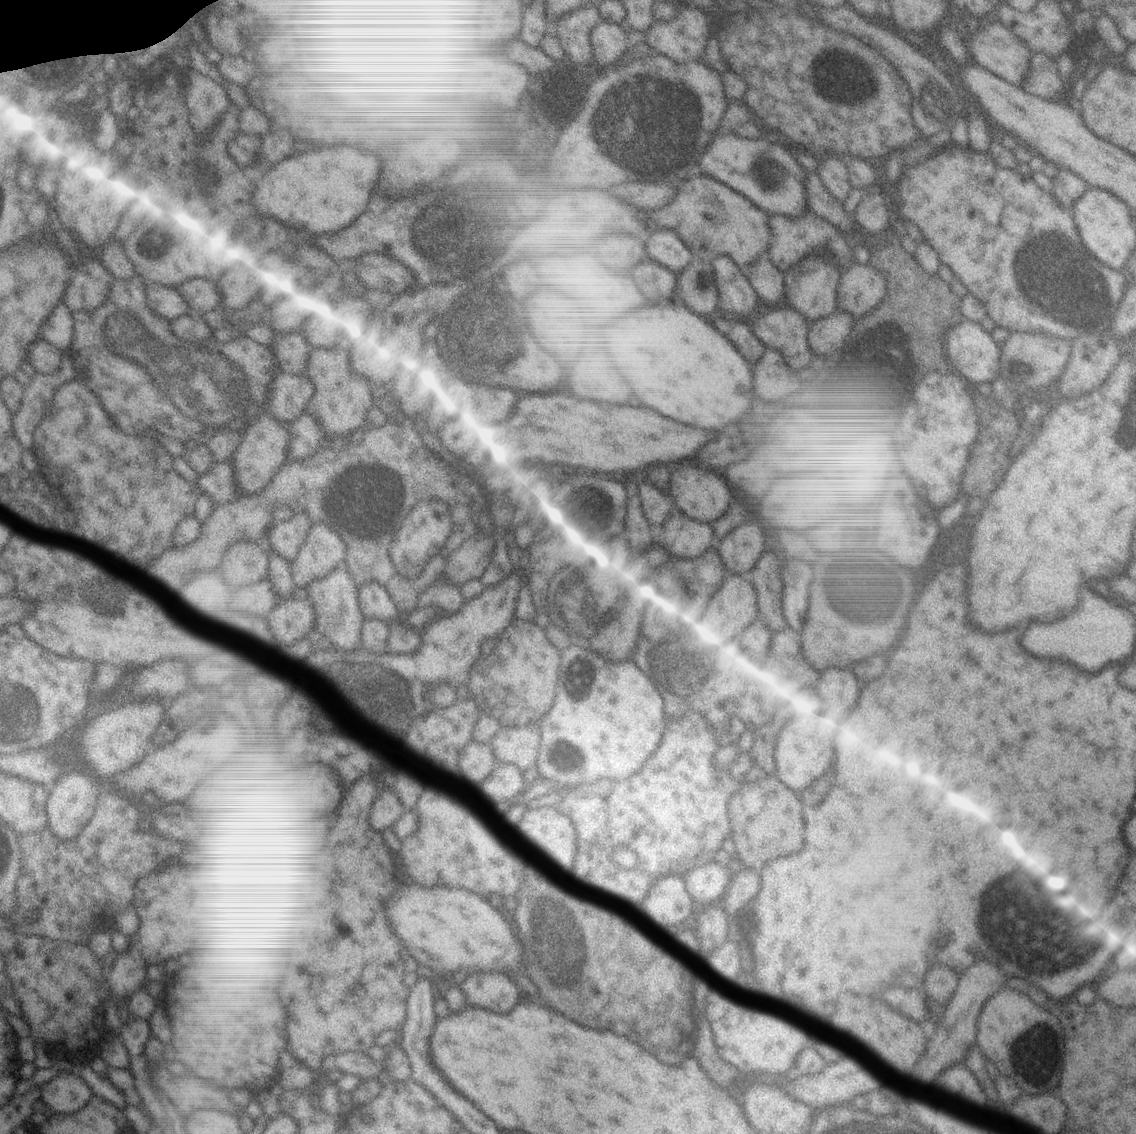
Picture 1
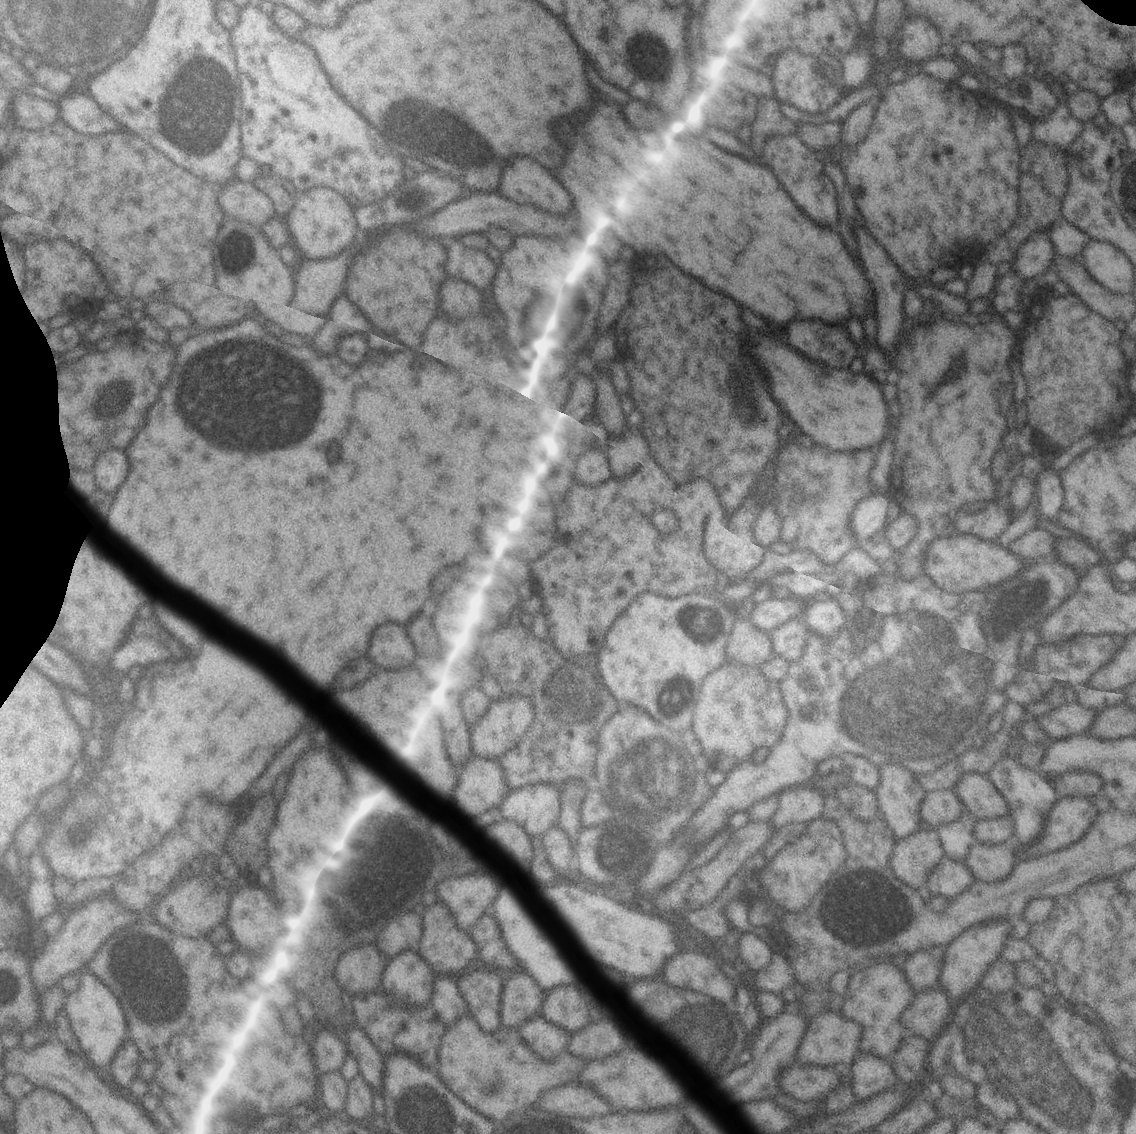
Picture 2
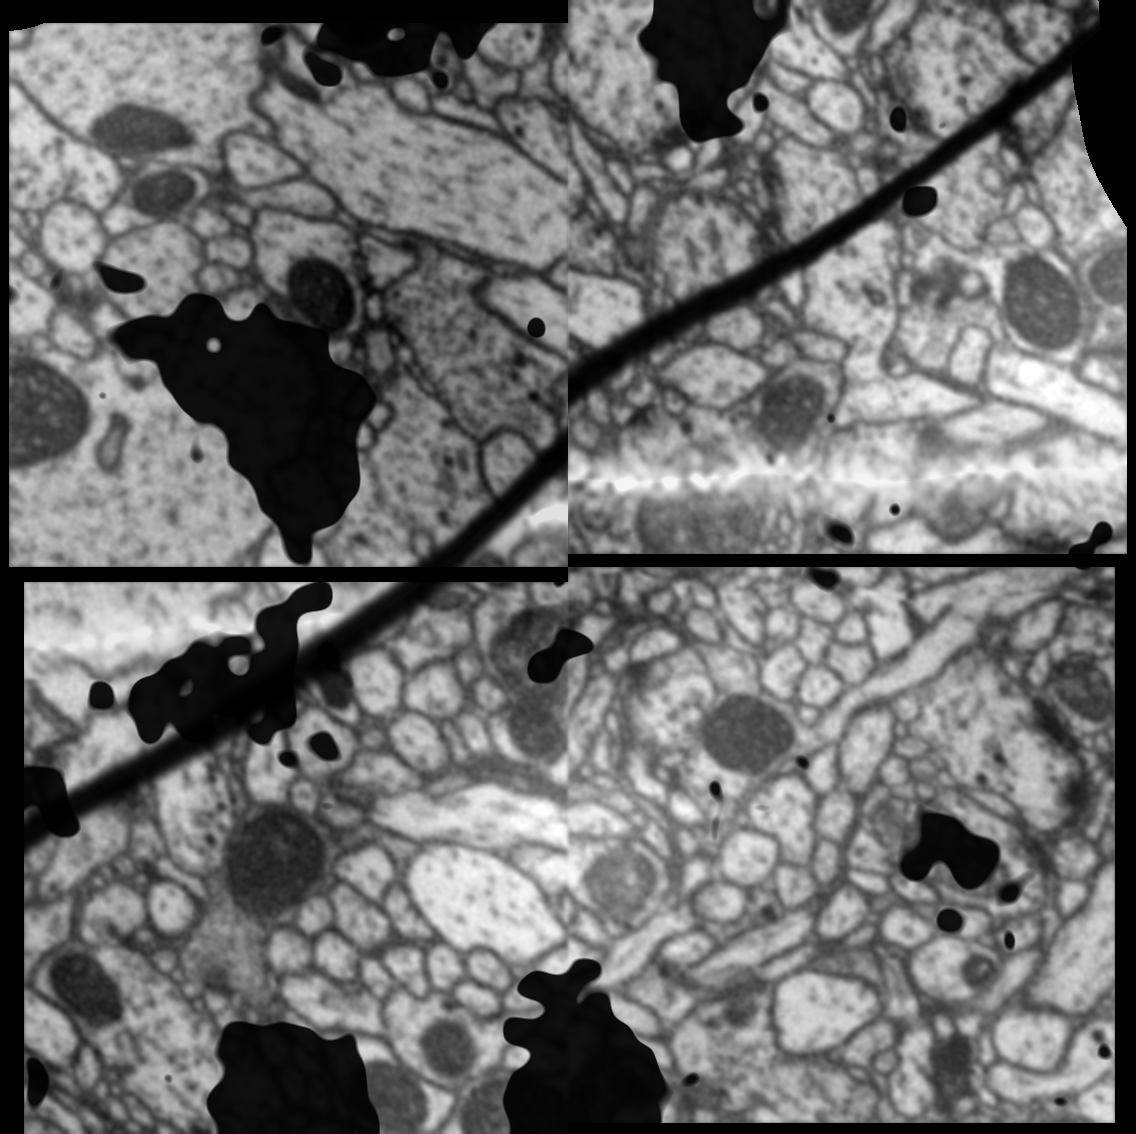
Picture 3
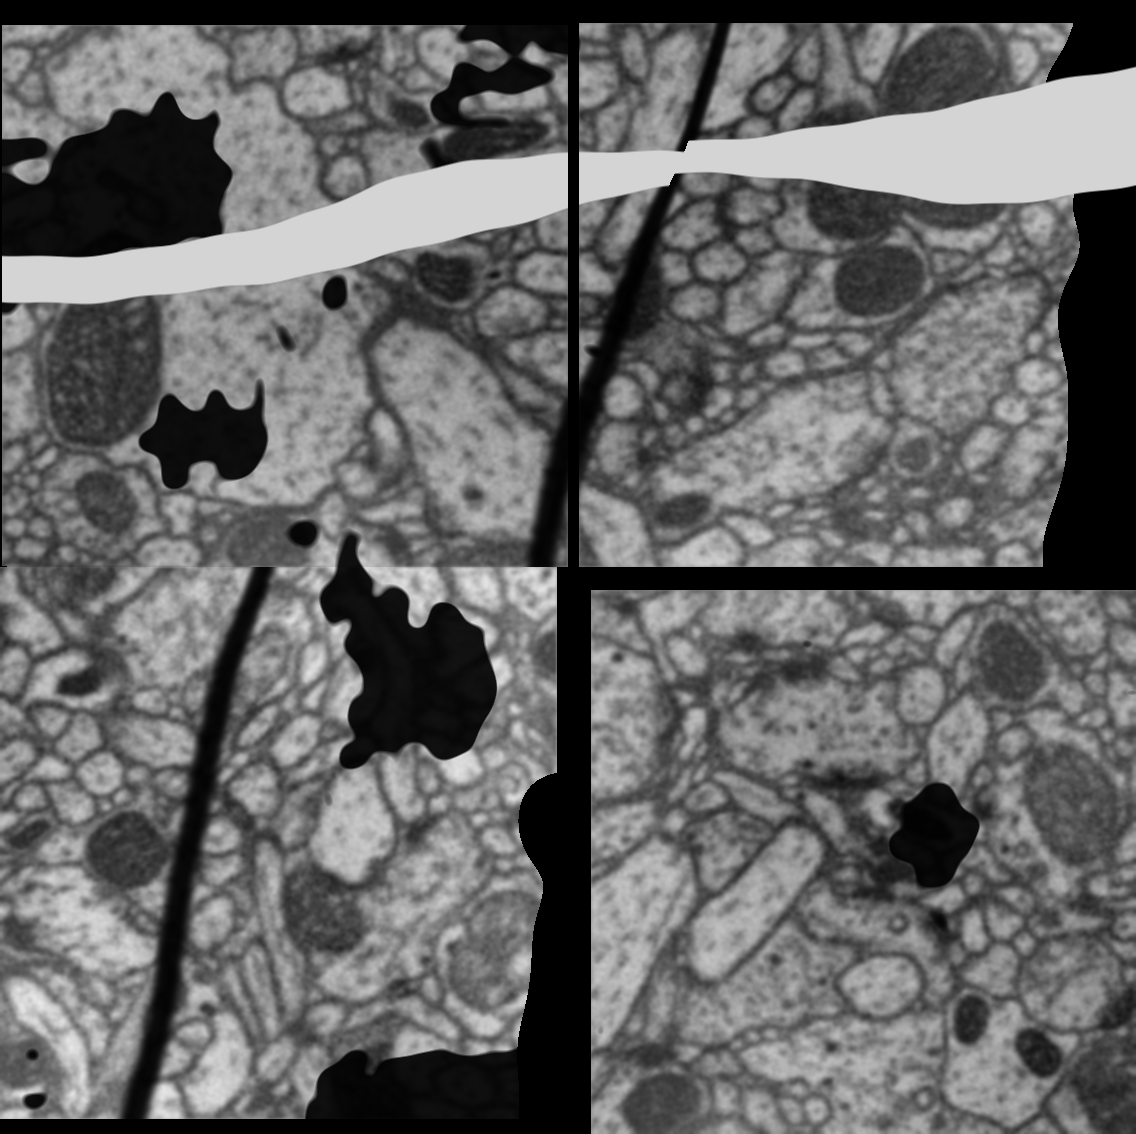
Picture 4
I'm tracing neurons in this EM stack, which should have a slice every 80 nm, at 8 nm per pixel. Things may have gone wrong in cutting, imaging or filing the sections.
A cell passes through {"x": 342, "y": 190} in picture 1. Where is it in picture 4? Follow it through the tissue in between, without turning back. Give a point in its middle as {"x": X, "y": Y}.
{"x": 354, "y": 825}

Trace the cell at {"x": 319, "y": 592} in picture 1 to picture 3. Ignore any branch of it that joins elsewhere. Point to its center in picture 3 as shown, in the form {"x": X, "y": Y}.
{"x": 744, "y": 608}

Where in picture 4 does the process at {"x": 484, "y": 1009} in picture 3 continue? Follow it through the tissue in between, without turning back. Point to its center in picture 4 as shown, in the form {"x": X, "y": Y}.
{"x": 796, "y": 109}

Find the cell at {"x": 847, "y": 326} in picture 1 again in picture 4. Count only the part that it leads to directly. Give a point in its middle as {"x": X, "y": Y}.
{"x": 676, "y": 268}

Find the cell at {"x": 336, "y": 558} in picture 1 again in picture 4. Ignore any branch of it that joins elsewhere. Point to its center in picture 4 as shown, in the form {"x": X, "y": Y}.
{"x": 74, "y": 805}

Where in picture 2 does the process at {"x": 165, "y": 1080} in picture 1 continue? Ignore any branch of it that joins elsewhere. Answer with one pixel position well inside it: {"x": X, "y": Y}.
{"x": 1117, "y": 308}

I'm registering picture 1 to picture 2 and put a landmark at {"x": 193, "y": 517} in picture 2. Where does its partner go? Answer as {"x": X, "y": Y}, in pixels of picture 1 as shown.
{"x": 1059, "y": 792}

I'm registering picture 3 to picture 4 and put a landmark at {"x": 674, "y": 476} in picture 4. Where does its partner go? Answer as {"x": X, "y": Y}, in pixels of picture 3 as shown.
{"x": 119, "y": 971}

